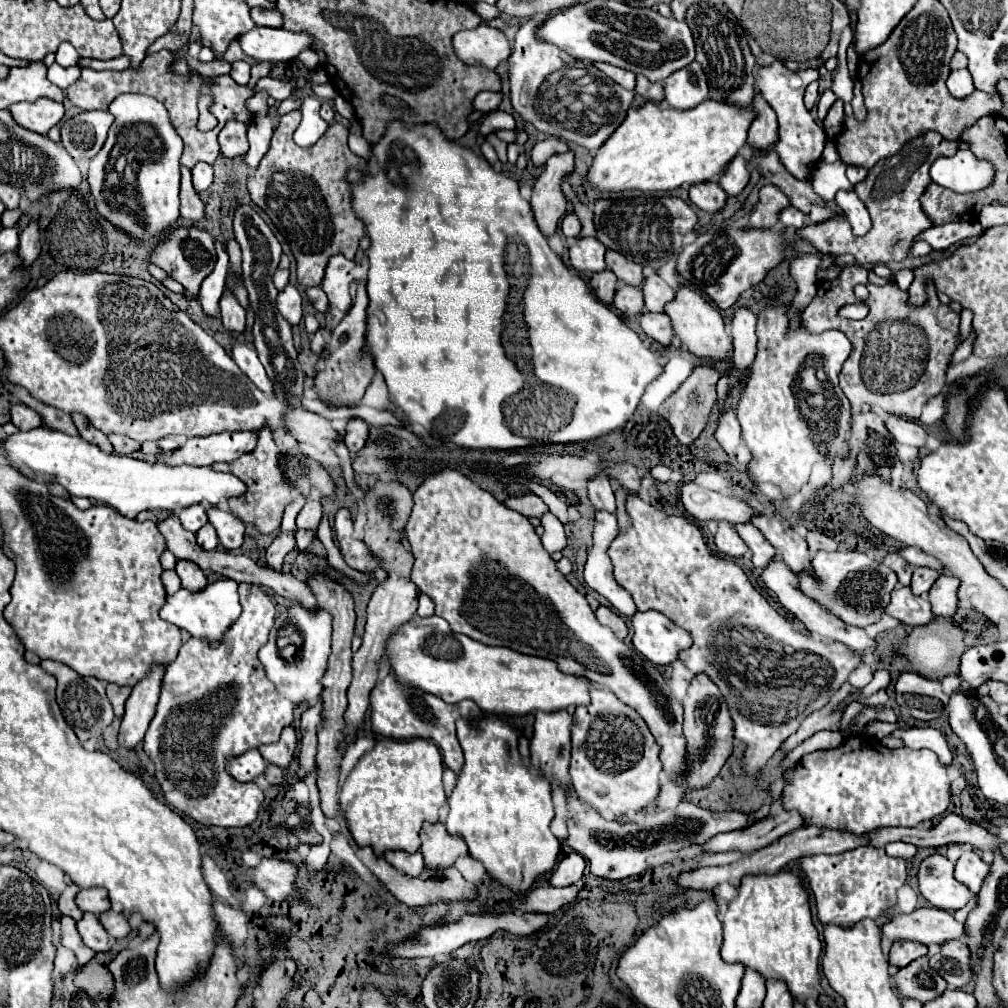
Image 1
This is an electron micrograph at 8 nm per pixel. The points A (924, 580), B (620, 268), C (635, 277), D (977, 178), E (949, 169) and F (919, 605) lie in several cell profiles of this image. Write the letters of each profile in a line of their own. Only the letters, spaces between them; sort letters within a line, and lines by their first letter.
A
B C
D E
F

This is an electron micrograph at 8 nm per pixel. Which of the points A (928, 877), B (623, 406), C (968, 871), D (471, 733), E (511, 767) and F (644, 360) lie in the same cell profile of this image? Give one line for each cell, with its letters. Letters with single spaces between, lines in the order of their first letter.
A
B F
C
D E

